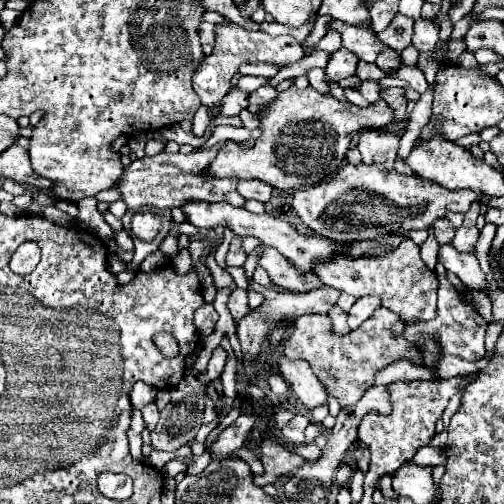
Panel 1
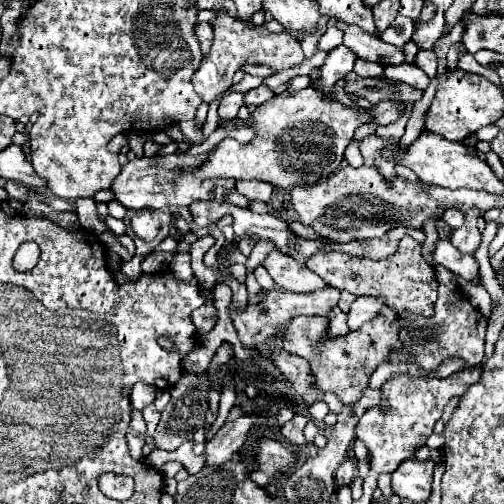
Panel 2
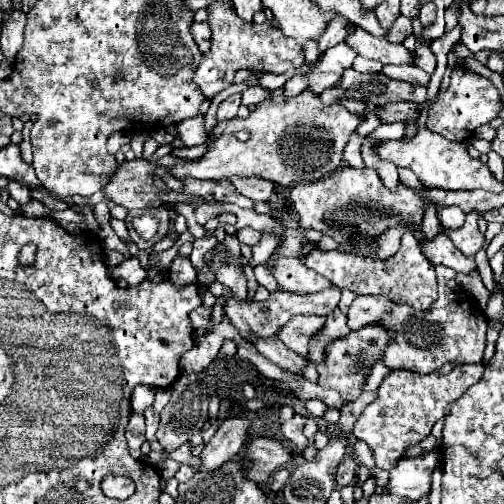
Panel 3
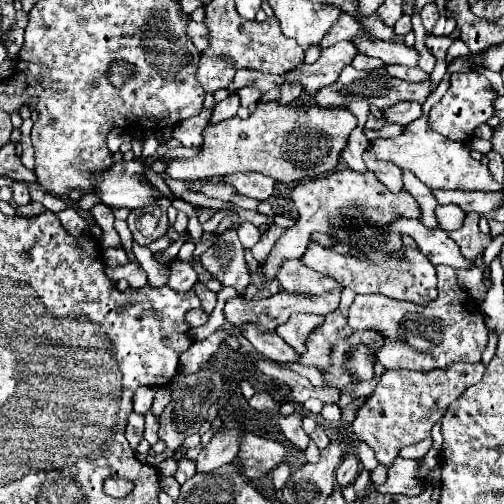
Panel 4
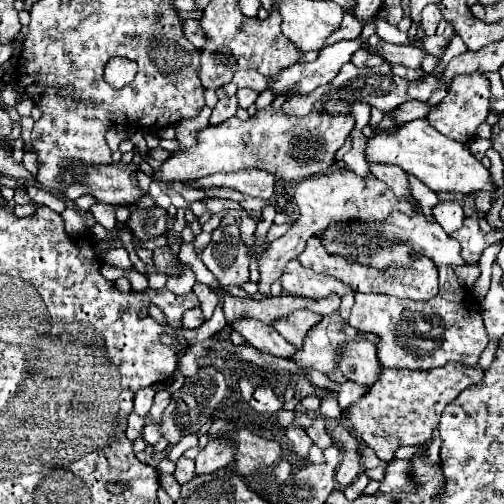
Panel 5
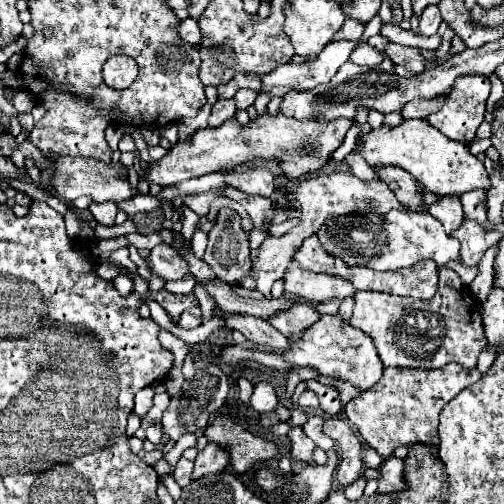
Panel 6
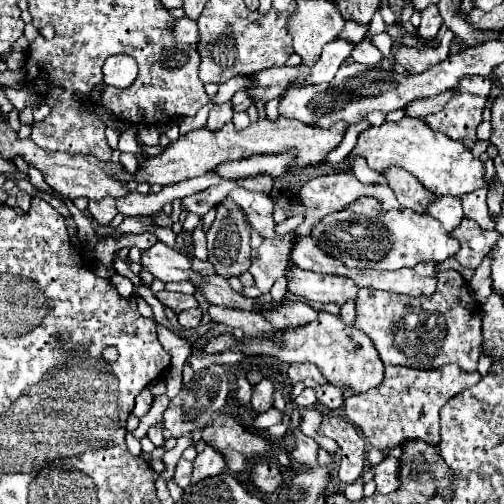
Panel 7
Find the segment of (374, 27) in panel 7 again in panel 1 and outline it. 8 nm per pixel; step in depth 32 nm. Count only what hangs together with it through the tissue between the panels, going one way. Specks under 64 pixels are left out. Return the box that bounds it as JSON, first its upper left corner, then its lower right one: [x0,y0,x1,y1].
[326,48,358,82]

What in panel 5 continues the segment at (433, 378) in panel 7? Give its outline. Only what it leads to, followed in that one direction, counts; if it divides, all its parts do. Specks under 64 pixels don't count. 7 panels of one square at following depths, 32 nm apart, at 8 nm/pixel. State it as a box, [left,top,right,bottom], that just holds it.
[350,364,484,462]

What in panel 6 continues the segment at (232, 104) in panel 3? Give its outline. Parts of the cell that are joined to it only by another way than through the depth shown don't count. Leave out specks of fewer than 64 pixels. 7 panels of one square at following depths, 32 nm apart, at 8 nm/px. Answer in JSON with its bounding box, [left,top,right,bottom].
[208,98,236,128]

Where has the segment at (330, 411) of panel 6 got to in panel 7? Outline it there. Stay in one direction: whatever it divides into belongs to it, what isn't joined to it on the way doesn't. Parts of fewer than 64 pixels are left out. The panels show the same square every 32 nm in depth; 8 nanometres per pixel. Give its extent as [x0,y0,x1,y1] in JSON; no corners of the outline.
[304,379,343,410]

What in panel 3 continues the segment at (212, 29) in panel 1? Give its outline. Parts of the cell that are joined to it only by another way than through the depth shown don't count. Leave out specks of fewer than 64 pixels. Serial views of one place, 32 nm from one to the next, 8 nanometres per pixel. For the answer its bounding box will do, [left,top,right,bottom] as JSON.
[192,22,212,54]

